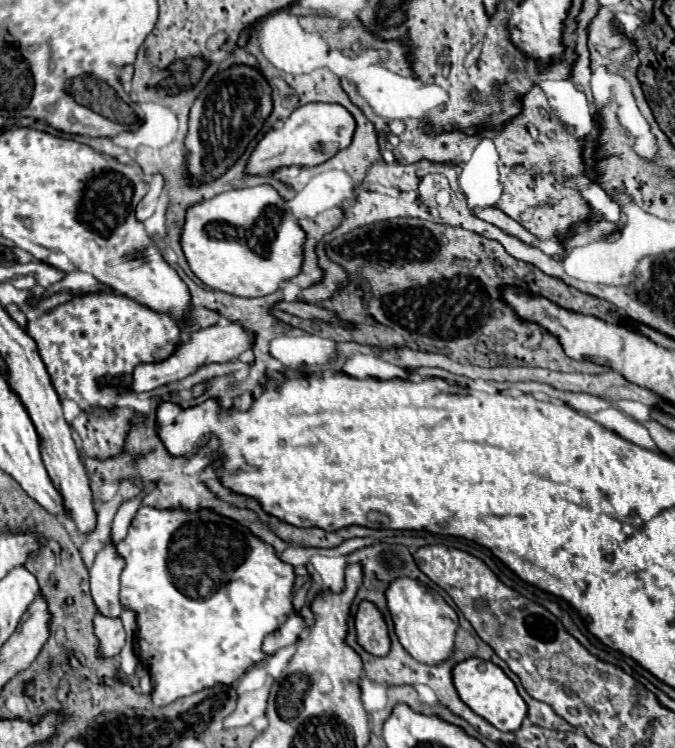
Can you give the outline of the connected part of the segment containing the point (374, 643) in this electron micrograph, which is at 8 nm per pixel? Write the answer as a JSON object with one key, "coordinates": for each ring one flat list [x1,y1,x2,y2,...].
{"coordinates":[[361,602,355,614,355,634,359,646,373,654,385,656,389,652,389,634,387,624,381,612,371,602]]}

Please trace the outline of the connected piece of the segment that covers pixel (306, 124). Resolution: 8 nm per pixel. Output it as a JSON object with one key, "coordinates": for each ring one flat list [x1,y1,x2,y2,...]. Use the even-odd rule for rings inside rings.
{"coordinates":[[311,102,301,108,297,108,283,124,283,128,269,130,255,150,251,152,245,174,247,176,267,176,273,174,279,168,285,166,319,166,333,158,339,150,347,148,355,130,353,116,337,104,323,104,323,102]]}

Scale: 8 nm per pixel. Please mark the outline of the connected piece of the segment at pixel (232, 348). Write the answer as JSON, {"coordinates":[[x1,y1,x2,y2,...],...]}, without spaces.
{"coordinates":[[227,322,227,324,215,324,197,332,191,332,187,336,187,340,181,340,179,346,175,348,175,352,161,362,149,362,149,364,139,364,135,366,133,374,131,374,131,386,129,392,137,394,137,392,151,392,157,386,163,384,171,384,177,380,183,380,185,376,197,372,201,366,213,364,213,362,231,362,237,360,245,350,249,350,253,344,253,336,249,336,239,324,235,322]]}

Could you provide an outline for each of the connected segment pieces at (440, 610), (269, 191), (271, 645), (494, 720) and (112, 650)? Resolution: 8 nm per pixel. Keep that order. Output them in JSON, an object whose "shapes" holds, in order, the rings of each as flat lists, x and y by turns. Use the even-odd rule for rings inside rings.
{"shapes":[[[397,578,385,590,387,608,395,624,395,634,401,646,419,662,437,664,451,656,455,630,459,626,455,610,439,596,439,592,419,584,413,578]],[[255,186,243,190,229,190,211,200,197,202,187,208,181,228,181,248,193,274,209,288,237,296,267,296,273,294,281,280,293,278,301,268,301,246,305,234,293,220,285,202,271,186]],[[293,612,279,630,275,630,273,634,269,634,269,636,263,640,263,652,265,652,267,656,273,656,277,650,293,644,293,642,299,638,299,634,301,634,303,628,305,628,303,618,301,618,297,612]],[[467,658,459,664,455,664,453,684,455,684,455,690,457,690,459,698,463,700,463,704,469,706,477,716,485,718,497,730,515,732,521,726,523,718,527,716,527,706,525,706,523,698,519,696,515,684,505,676,505,672,499,666,495,666,489,660]],[[95,614,93,626,95,626,95,636,99,640,99,650,97,650,99,658,115,658,115,654,119,654,127,642,121,620]]]}

